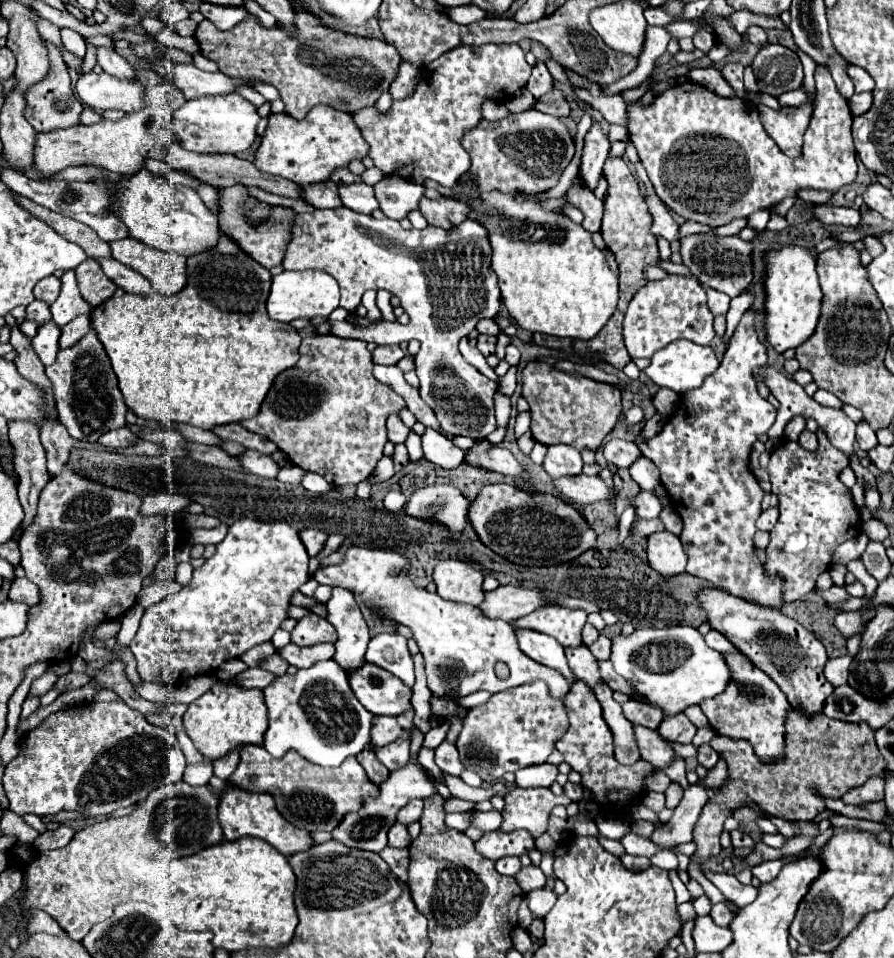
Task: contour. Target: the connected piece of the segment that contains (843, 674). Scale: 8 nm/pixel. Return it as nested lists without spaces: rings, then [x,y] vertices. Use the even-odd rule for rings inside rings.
[[[844,655],[840,659],[830,659],[826,663],[826,679],[834,685],[834,687],[840,687],[840,685],[846,685],[848,683],[848,667],[852,663],[852,657]]]

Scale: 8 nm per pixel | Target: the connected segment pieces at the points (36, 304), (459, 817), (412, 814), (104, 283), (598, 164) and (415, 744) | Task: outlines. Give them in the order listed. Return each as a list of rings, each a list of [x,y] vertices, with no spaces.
[[[32,301],[28,307],[26,307],[26,319],[30,321],[36,321],[38,325],[44,325],[46,321],[50,321],[50,307],[44,303],[44,301]]]
[[[468,811],[468,813],[450,813],[450,815],[446,815],[446,825],[448,827],[452,827],[452,829],[458,829],[458,831],[466,831],[470,825],[472,825],[472,815],[470,815],[472,811]]]
[[[410,801],[404,809],[398,811],[398,821],[402,825],[410,825],[410,823],[420,821],[420,817],[422,817],[422,805],[424,805],[422,801]]]
[[[86,259],[82,265],[78,265],[76,279],[78,279],[82,297],[94,307],[102,305],[116,291],[116,285],[102,273],[98,261],[94,259]]]
[[[594,123],[584,139],[582,163],[580,163],[580,173],[578,173],[578,179],[582,181],[582,185],[586,185],[586,189],[594,191],[598,187],[598,181],[602,175],[602,165],[604,165],[608,153],[610,153],[610,141],[602,133],[600,125]]]
[[[414,729],[411,735],[411,746],[410,746],[410,758],[415,761],[418,760],[418,752],[422,748],[422,743],[424,740],[424,734],[419,729]]]

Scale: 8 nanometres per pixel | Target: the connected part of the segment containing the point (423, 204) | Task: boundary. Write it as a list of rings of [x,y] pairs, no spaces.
[[[422,197],[418,211],[426,217],[428,225],[454,229],[466,219],[466,213],[470,211],[470,207],[464,205],[462,201],[454,201],[448,197],[438,197],[438,199]]]

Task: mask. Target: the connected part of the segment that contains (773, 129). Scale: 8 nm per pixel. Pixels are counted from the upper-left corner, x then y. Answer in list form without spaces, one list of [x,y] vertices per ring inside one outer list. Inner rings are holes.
[[[758,105],[758,113],[766,133],[776,141],[780,151],[788,157],[798,157],[802,153],[802,135],[810,123],[812,105],[782,107],[780,111]]]

